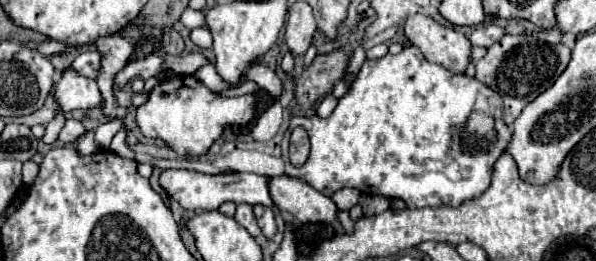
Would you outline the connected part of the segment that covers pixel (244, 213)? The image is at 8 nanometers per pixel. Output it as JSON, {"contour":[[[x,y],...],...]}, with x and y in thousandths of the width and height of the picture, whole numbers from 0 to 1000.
{"contour":[[[414,778],[398,785],[394,839],[398,839],[398,847],[401,847],[414,885],[418,885],[421,908],[435,908],[435,900],[438,900],[438,877],[435,877],[428,831],[424,831],[424,801],[421,801],[421,785],[414,785]]]}

